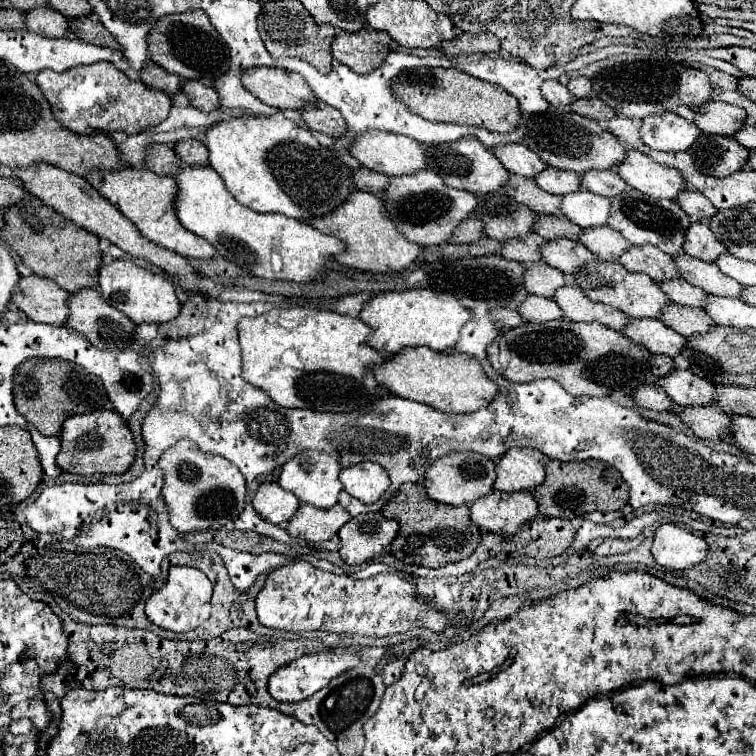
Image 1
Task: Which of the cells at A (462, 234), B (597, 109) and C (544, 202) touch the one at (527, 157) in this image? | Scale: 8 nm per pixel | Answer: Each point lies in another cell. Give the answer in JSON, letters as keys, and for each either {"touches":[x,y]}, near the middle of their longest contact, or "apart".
{"A":"apart","B":"apart","C":{"touches":[523,176]}}

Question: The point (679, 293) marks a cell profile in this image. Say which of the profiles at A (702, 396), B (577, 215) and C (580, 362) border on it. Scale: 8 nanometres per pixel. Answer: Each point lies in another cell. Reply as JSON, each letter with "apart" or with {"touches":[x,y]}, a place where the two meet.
{"A":"apart","B":"apart","C":"apart"}

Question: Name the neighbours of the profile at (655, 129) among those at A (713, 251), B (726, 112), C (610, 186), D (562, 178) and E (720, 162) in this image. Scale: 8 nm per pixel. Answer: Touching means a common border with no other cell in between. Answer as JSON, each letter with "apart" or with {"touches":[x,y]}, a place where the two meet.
{"A":"apart","B":{"touches":[698,127]},"C":"apart","D":"apart","E":{"touches":[694,142]}}

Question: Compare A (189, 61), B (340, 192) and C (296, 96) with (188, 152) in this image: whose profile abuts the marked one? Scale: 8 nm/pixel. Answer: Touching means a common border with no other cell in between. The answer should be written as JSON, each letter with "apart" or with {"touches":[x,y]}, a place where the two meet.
{"A":"apart","B":{"touches":[207,152]},"C":"apart"}

